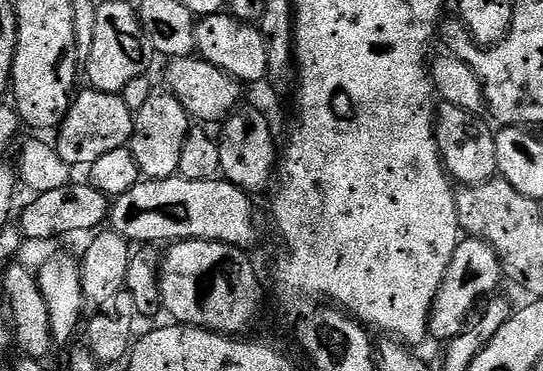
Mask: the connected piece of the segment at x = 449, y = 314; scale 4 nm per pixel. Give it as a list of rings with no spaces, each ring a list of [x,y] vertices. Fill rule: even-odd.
[[[472,238],[458,239],[451,266],[447,266],[447,274],[439,286],[439,294],[435,294],[435,302],[429,315],[429,336],[441,340],[440,342],[459,338],[459,334],[466,332],[473,323],[482,301],[492,297],[500,289],[497,287],[501,280],[503,281],[501,263],[490,244]]]

